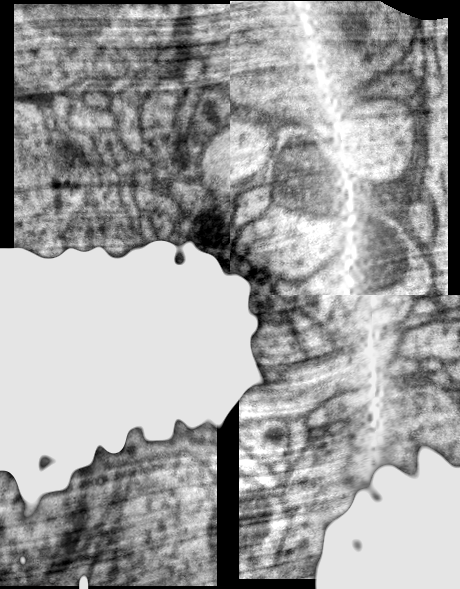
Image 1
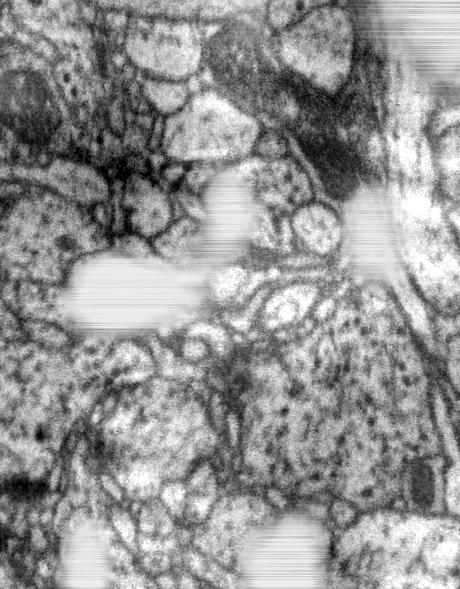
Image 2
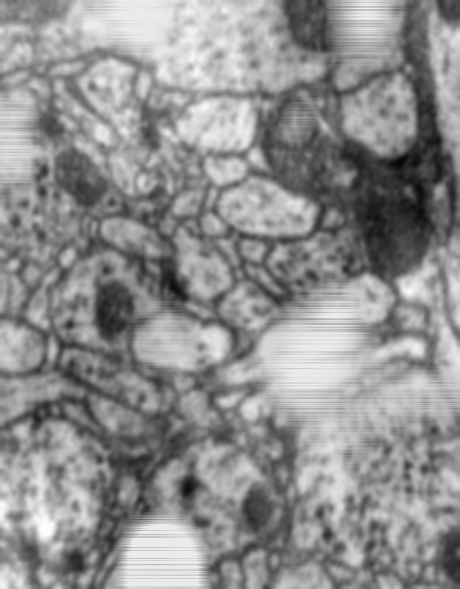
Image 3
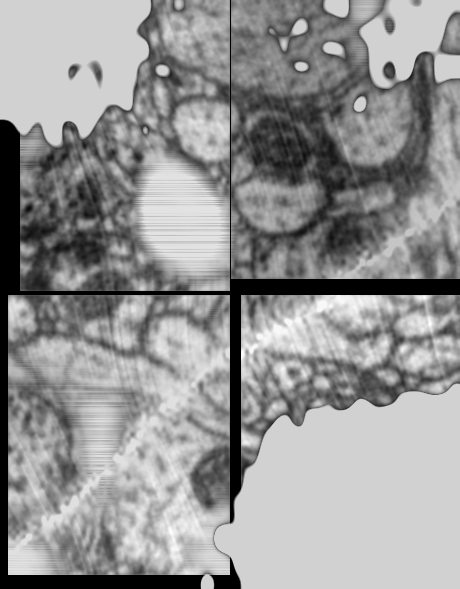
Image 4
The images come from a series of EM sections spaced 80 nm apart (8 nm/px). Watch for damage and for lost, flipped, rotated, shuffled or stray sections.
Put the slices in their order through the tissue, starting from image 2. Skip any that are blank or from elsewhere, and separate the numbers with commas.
2, 3, 1, 4

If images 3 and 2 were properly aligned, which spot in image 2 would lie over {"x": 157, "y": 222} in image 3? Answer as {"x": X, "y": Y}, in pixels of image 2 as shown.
{"x": 113, "y": 167}

